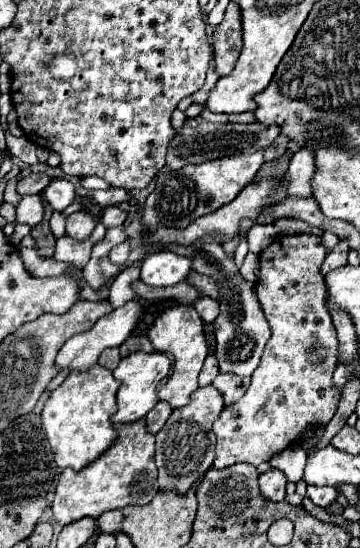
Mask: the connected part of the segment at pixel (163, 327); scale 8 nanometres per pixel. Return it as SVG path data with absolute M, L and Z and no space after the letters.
M191 305L171 307L155 319L153 327L149 329L149 339L155 347L155 351L167 353L167 355L173 357L173 373L167 379L167 383L159 389L159 399L167 401L173 409L179 409L179 407L189 403L191 393L199 387L197 385L197 375L201 373L203 361L209 353L205 333L203 333L203 319L199 317L195 307L191 307Z

